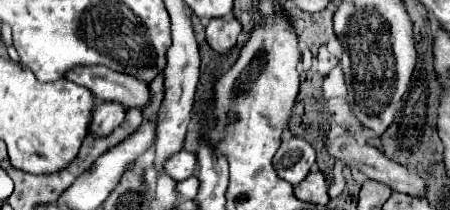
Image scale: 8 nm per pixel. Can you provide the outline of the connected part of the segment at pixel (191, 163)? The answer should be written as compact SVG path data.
M181 151L177 155L173 155L167 163L165 163L165 171L175 179L175 181L185 181L195 173L197 167L197 157L191 151Z

